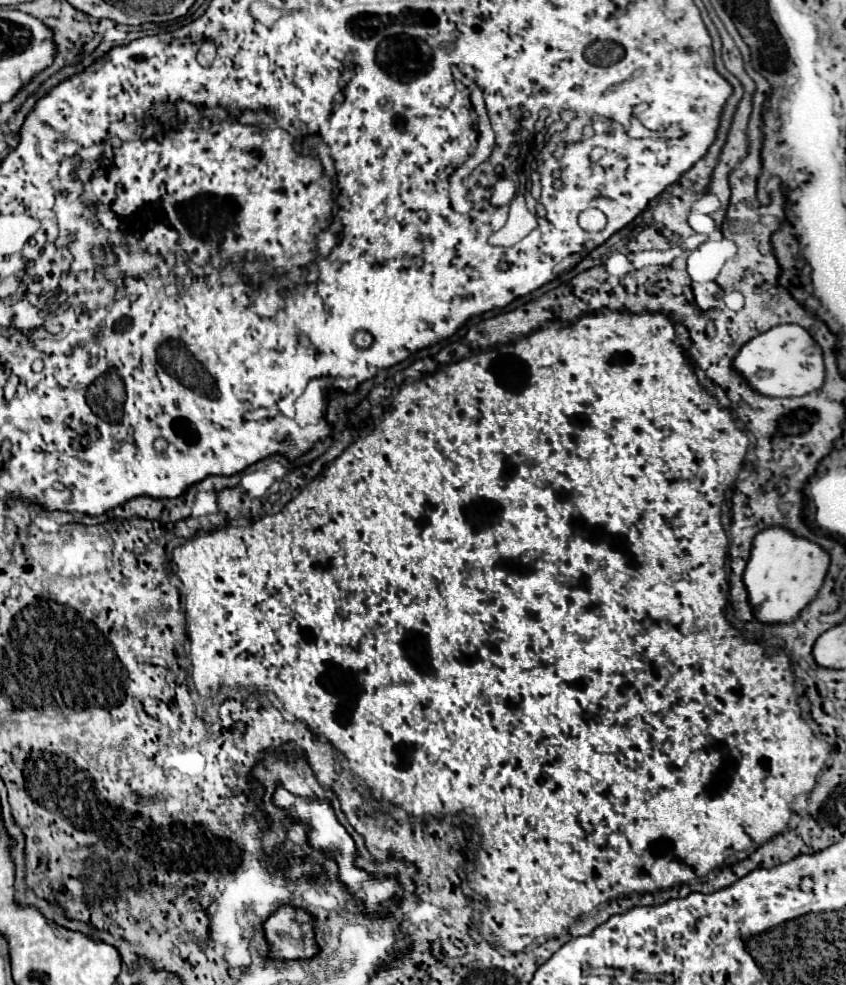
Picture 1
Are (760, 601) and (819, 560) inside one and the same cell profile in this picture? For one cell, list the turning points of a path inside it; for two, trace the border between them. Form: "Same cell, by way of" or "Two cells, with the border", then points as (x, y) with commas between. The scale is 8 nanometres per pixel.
Same cell, by way of (759, 589)

